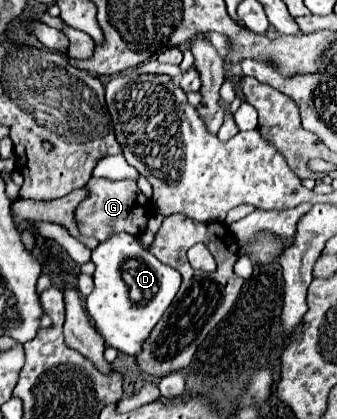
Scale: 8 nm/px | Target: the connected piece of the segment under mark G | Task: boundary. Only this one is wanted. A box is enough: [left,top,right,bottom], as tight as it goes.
[76,178,154,242]

